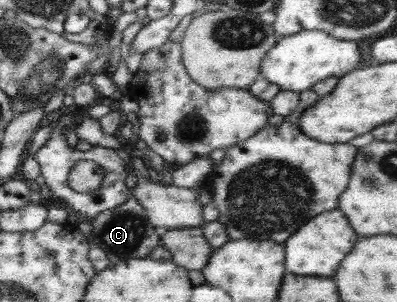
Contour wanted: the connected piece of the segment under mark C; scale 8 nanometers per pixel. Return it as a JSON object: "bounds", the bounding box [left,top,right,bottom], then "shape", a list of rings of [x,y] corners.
{"bounds":[87,197,161,264],"shape":[[[135,197],[124,202],[122,206],[101,212],[97,217],[87,219],[93,233],[89,240],[97,244],[108,256],[111,264],[126,262],[128,258],[146,258],[161,242],[161,230],[148,218],[146,209]]]}

